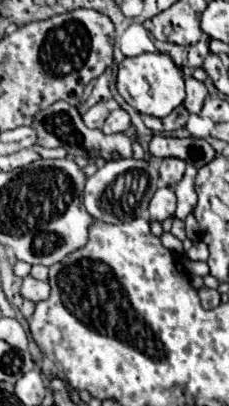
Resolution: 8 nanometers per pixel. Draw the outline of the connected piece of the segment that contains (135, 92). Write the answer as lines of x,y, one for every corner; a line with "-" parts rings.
141,53
135,57
125,57
119,63
117,89
121,97
141,115
167,117
175,107
179,107
185,101
183,73
167,53

